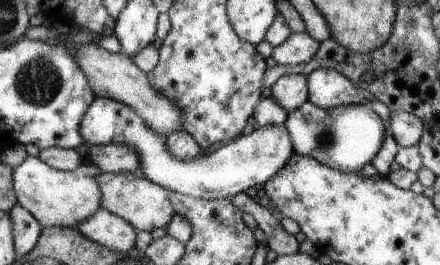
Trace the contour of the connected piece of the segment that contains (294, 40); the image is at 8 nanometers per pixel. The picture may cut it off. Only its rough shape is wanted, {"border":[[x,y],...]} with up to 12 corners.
{"border":[[292,33],[274,47],[282,66],[306,64],[320,43],[309,34]]}

